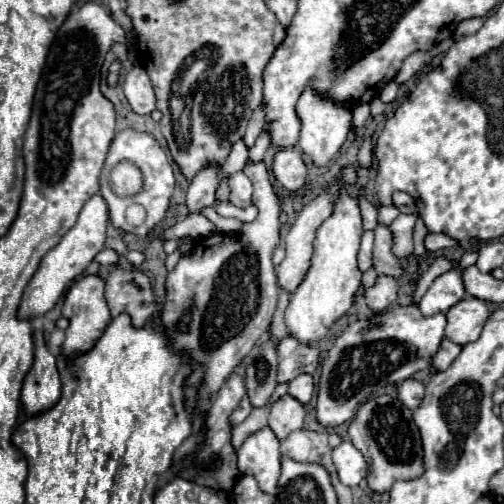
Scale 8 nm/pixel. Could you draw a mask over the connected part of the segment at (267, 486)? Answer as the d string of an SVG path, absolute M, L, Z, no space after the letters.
M264 426L262 430L250 434L238 450L238 470L250 474L258 480L264 492L274 492L280 468L280 442L274 432Z

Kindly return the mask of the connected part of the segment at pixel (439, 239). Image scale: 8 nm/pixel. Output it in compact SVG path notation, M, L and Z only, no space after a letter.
M428 232L426 238L424 238L424 246L426 246L426 250L428 250L430 256L432 256L434 252L444 250L444 248L450 248L450 246L454 246L454 244L456 244L456 242L450 240L450 236L442 236L442 234L432 234L432 232Z

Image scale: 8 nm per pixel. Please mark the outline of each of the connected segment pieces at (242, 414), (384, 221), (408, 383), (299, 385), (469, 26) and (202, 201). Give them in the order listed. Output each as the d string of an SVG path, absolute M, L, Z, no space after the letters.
M244 396L244 398L242 398L242 402L240 402L240 406L238 406L238 408L232 412L232 416L230 416L230 426L236 426L236 424L244 422L244 420L246 420L246 416L250 414L250 410L252 410L250 400L248 400L248 396Z
M380 206L378 208L378 224L382 224L382 226L390 226L392 224L392 220L398 216L400 212L398 212L398 208L396 206Z
M410 378L400 382L398 386L398 398L402 400L402 404L406 404L410 410L416 410L424 398L424 384Z
M302 374L302 376L296 376L294 380L290 380L288 384L288 394L292 398L296 398L298 402L306 404L310 398L312 398L312 392L314 392L314 380L310 374Z
M484 16L482 18L468 18L468 20L462 20L454 32L454 40L460 40L462 36L468 36L468 34L474 34L478 32L478 28L482 28L484 24Z
M208 166L190 182L190 188L186 194L188 212L200 214L206 206L214 204L214 192L220 182L220 172L222 170L216 166Z

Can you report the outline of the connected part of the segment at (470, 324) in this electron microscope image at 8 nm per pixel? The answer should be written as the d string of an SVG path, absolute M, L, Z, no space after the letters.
M466 296L466 300L460 300L458 304L454 304L454 308L446 312L446 338L460 346L478 340L488 316L490 312L484 300Z

